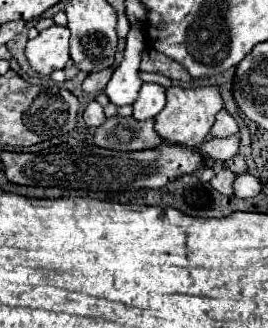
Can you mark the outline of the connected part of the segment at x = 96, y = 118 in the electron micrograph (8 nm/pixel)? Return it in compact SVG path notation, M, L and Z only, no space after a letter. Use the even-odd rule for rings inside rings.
M92 101L86 111L84 111L84 121L88 127L100 127L106 121L106 115L102 111L102 105L98 105L96 101Z

